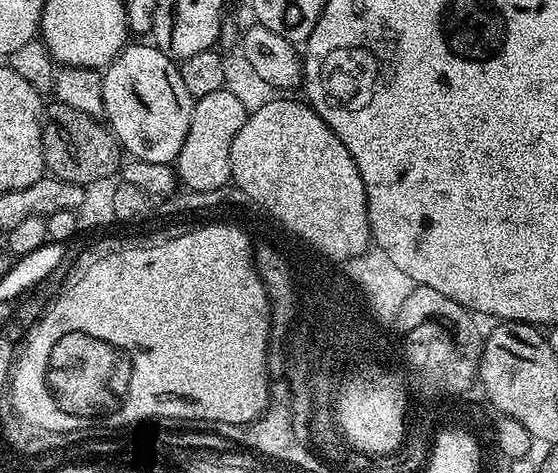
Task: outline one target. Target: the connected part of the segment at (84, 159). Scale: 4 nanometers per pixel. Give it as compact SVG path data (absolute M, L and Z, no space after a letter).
M52 100L42 110L42 152L47 173L54 178L72 182L75 186L91 187L91 182L100 182L112 173L117 173L121 165L121 147L111 129L103 121L70 108L70 104Z

